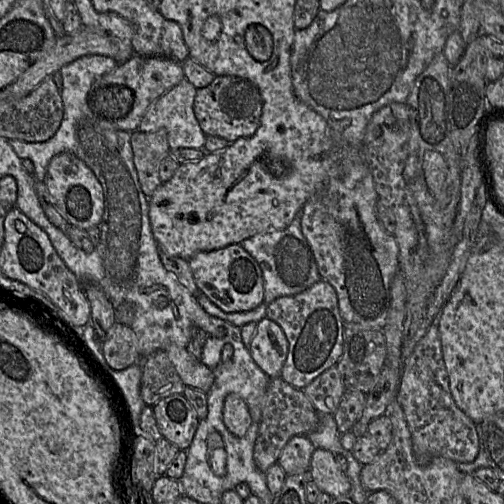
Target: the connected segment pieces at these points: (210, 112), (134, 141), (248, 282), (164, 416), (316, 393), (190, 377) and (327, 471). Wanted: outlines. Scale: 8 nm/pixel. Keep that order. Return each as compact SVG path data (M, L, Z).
M216 76L210 85L197 89L193 110L206 136L218 136L231 143L256 132L262 114L262 99L257 87L247 79Z
M136 130L130 133L130 144L141 189L150 198L162 184L158 168L160 161L170 150L167 133L165 130L156 132Z
M240 244L199 252L188 262L198 289L221 310L228 313L249 311L264 301L264 279L261 268Z
M172 394L151 406L163 438L186 450L195 435L200 418L183 394Z
M335 365L317 376L303 391L319 413L333 414L346 388Z
M170 345L164 352L187 387L197 388L204 392L210 390L214 383L212 369L195 359L187 348Z
M315 448L309 463L308 474L318 488L332 497L348 496L350 481L341 469L335 455L328 450Z

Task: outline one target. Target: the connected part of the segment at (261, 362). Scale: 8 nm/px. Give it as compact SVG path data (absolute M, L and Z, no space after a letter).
M268 317L260 320L247 349L263 372L269 377L280 377L289 345L285 333L275 321Z

